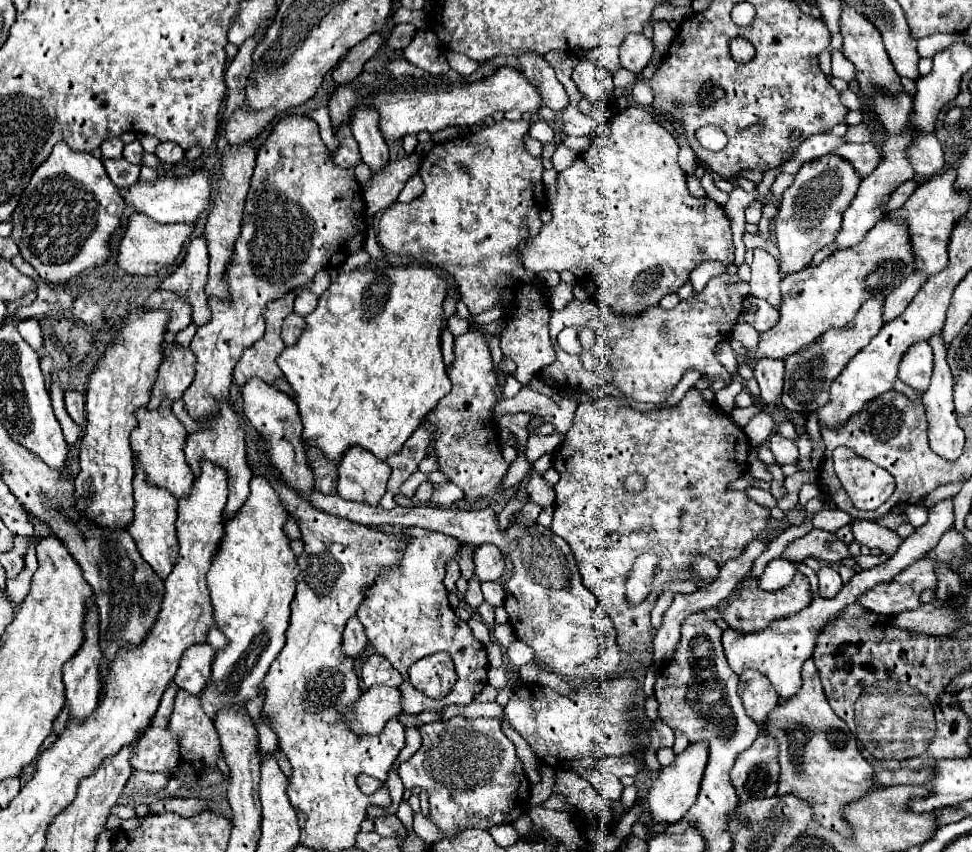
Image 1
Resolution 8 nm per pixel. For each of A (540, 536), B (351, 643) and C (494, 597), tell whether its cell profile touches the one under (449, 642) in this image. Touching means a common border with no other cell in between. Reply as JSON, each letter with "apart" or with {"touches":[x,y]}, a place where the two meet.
{"A":{"touches":[423,528]},"B":{"touches":[363,628]},"C":"apart"}

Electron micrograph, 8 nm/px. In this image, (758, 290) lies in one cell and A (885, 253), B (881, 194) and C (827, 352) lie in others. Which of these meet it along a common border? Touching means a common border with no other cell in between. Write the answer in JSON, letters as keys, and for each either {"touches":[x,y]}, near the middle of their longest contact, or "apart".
{"A":{"touches":[781,293]},"B":"apart","C":"apart"}

